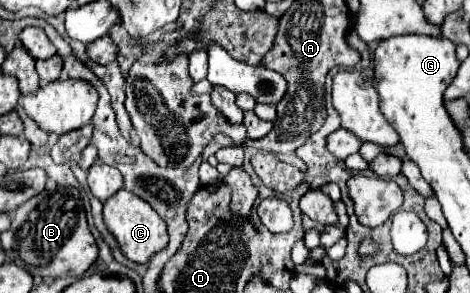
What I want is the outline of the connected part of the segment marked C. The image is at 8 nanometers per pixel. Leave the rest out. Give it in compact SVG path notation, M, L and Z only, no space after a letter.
M121 189L105 201L103 219L109 231L117 237L117 243L125 257L135 263L147 263L151 255L167 245L167 225L163 225L163 219L155 213L155 209L151 209L151 205L147 205L147 201L135 193L129 193L127 189Z

